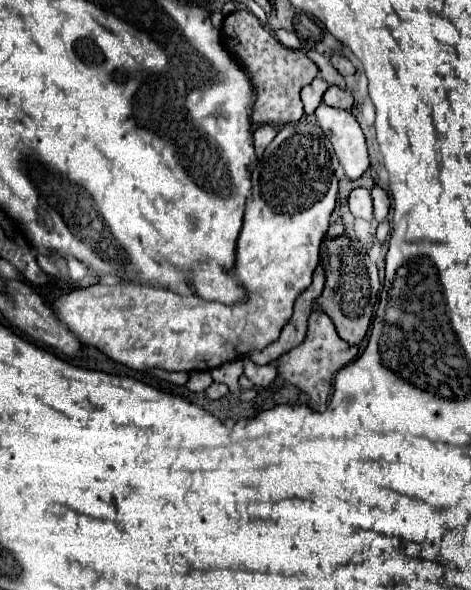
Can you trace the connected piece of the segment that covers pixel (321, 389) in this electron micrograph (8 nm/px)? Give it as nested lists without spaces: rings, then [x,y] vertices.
[[[314,310],[310,314],[310,318],[308,318],[308,332],[306,332],[304,342],[300,346],[292,348],[290,352],[282,354],[276,360],[276,368],[278,368],[278,374],[282,376],[282,380],[290,382],[292,386],[296,386],[298,390],[302,390],[304,394],[310,396],[308,406],[312,410],[316,410],[318,408],[318,402],[324,402],[328,398],[328,392],[330,392],[330,384],[332,384],[334,374],[340,368],[344,368],[346,364],[350,364],[356,356],[358,356],[358,348],[346,344],[336,334],[332,320],[324,312]]]

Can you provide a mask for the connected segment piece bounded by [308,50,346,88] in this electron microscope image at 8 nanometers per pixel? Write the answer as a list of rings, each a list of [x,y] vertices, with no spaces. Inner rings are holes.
[[[310,50],[310,52],[308,52],[308,58],[314,60],[314,62],[318,64],[318,68],[320,68],[320,76],[322,76],[328,84],[338,86],[338,88],[346,88],[344,78],[338,74],[338,70],[330,64],[330,60],[328,60],[324,54],[320,54],[320,52],[316,52],[316,50]]]

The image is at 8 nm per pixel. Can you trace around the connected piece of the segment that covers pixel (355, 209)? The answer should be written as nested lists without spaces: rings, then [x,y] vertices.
[[[354,188],[350,192],[348,204],[350,204],[350,212],[356,218],[362,218],[362,220],[372,220],[374,218],[372,216],[372,198],[370,198],[368,188]]]

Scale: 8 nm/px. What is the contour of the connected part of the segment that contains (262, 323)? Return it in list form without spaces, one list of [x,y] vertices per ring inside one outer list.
[[[306,120],[282,126],[276,138],[264,150],[250,176],[252,194],[246,202],[244,224],[236,244],[236,274],[246,290],[246,298],[242,302],[228,306],[222,302],[204,300],[198,294],[176,294],[172,290],[154,288],[150,284],[120,282],[114,286],[94,284],[60,296],[54,304],[56,316],[68,328],[72,328],[72,332],[78,334],[84,344],[96,346],[108,358],[134,370],[214,370],[220,364],[240,358],[252,348],[262,350],[280,336],[282,326],[292,316],[292,304],[296,296],[310,286],[312,274],[318,266],[320,242],[328,230],[330,214],[338,194],[338,178],[334,174],[336,164],[330,158],[334,158],[334,152],[322,128]]]

